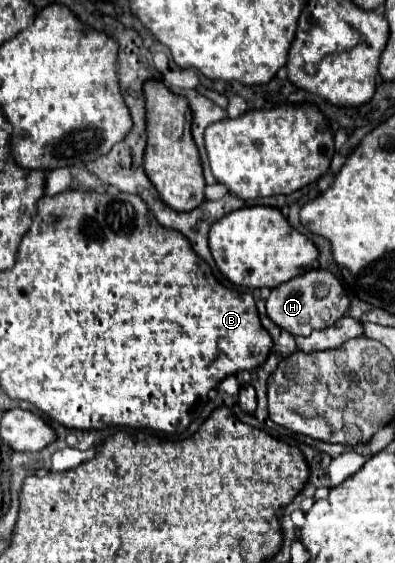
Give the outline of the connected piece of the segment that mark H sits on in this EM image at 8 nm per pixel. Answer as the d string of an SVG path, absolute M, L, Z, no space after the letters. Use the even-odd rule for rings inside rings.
M310 269L270 291L266 299L268 317L292 335L310 335L312 329L326 329L334 325L348 311L348 297L340 281L324 269Z

